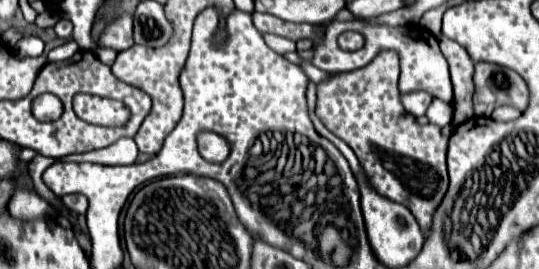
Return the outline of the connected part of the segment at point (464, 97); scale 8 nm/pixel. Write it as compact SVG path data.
M440 34L437 39L442 54L449 65L450 78L454 86L454 126L464 124L474 116L474 62L468 52L453 40L448 40Z

